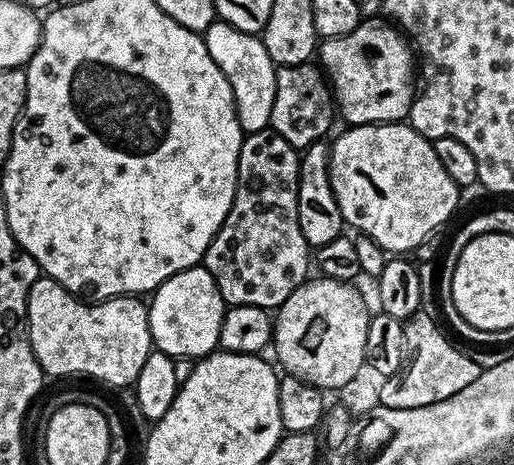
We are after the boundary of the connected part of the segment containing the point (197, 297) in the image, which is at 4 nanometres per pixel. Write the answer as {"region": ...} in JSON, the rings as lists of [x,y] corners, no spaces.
{"region":[[[202,267],[186,269],[161,283],[150,298],[147,318],[151,328],[151,343],[158,352],[168,353],[170,357],[189,356],[196,359],[216,352],[221,335],[221,323],[225,312],[225,302],[221,291],[217,291],[217,283],[213,283],[213,275]]]}

